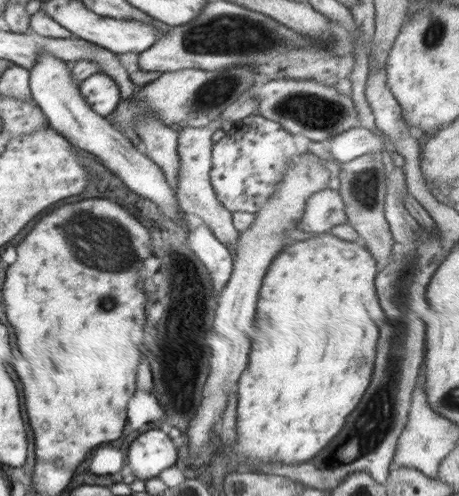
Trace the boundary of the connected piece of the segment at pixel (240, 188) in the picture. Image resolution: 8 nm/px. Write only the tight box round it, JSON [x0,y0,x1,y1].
[211,114,298,213]

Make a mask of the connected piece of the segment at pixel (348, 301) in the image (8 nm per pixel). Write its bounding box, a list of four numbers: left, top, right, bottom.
[236,232,386,473]

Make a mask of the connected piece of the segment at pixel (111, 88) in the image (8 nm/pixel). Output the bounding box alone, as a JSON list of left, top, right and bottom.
[79,72,121,117]

